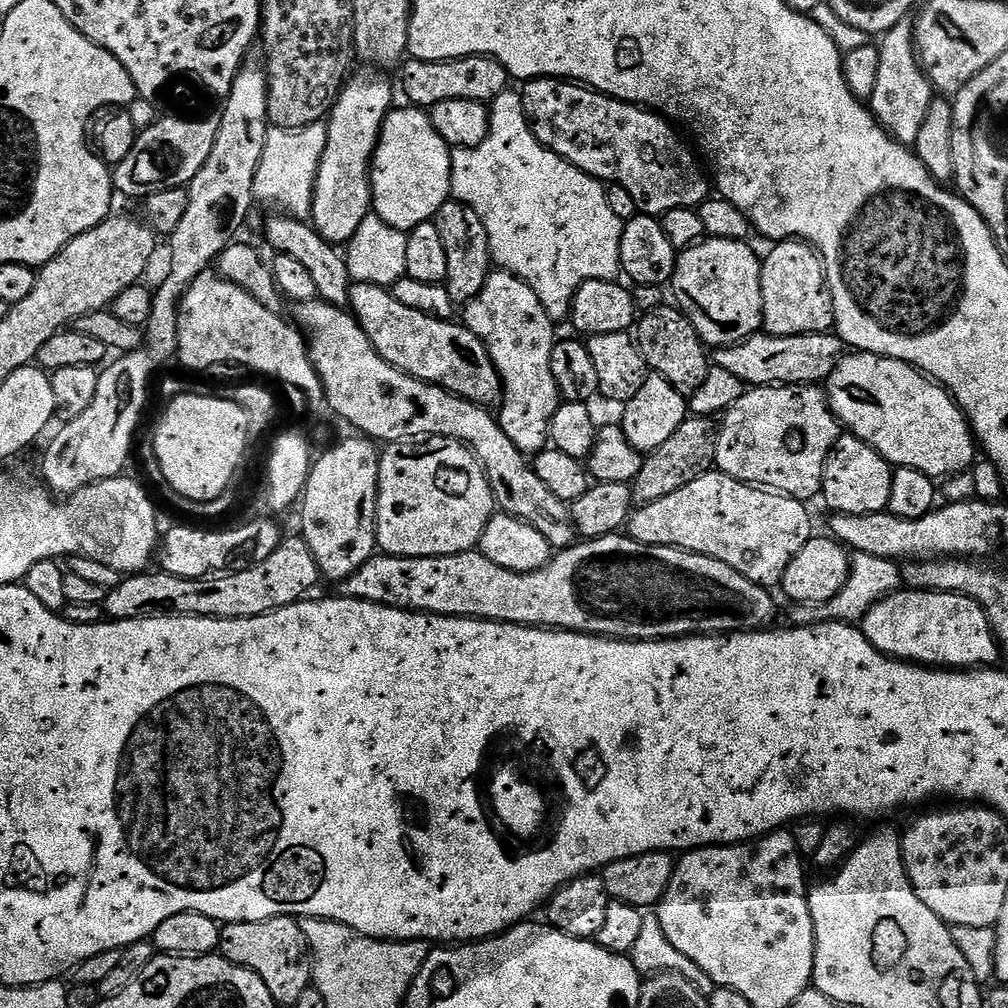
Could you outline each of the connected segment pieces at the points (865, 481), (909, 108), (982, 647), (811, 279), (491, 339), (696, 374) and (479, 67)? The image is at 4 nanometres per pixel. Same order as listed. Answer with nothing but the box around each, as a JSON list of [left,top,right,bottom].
[[822,434,894,514],[870,18,934,145],[858,587,1002,670],[760,239,836,336],[462,270,562,454],[634,306,710,398],[400,56,510,110]]

